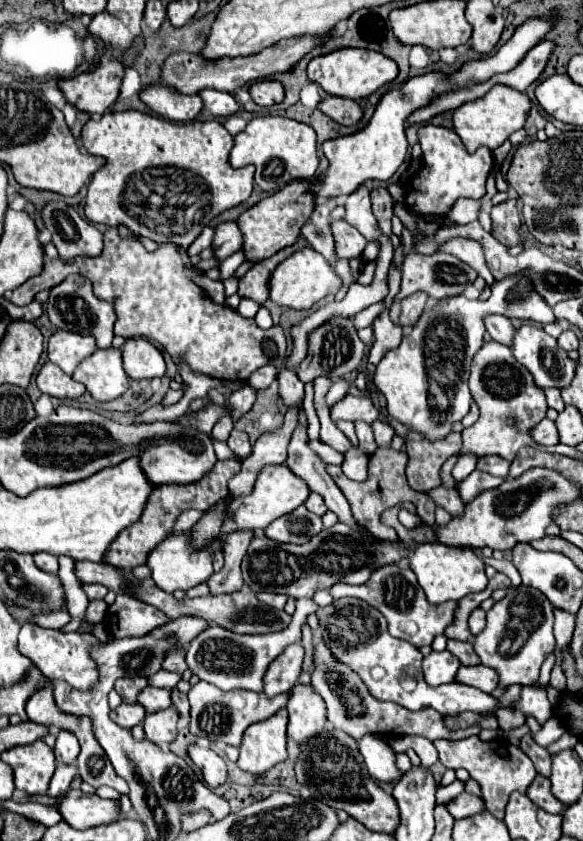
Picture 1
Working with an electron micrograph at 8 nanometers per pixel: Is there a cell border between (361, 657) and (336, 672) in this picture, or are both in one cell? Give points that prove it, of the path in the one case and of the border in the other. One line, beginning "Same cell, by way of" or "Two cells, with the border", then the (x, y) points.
Two cells, with the border (328, 645), (330, 651), (334, 652), (335, 658), (341, 660), (342, 663), (347, 663), (351, 670), (356, 671), (362, 678), (362, 681), (368, 686)

